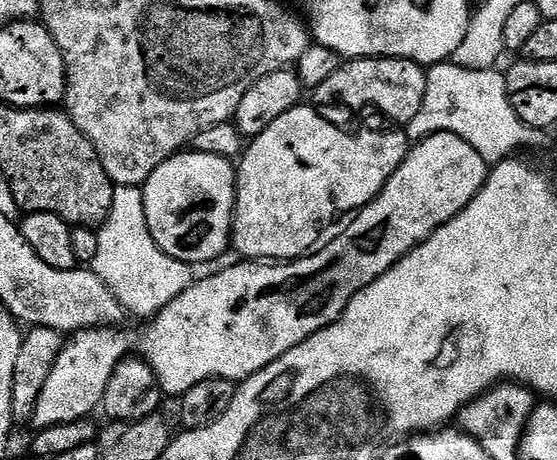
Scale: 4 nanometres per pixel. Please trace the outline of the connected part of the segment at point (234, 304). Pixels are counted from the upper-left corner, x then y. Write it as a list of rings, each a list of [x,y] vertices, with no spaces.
[[[450,133],[430,134],[423,141],[416,141],[414,145],[407,151],[407,158],[401,164],[401,168],[397,168],[397,172],[393,172],[393,176],[385,184],[385,188],[368,206],[363,207],[350,219],[351,223],[347,226],[347,231],[344,234],[339,234],[331,243],[320,245],[314,252],[308,253],[302,258],[294,260],[283,260],[276,264],[271,260],[239,260],[236,266],[227,266],[224,270],[219,270],[216,274],[211,274],[208,278],[192,281],[189,288],[185,288],[185,292],[181,292],[181,296],[177,296],[177,300],[173,300],[173,304],[165,304],[165,308],[161,313],[150,319],[140,330],[123,330],[124,328],[112,328],[110,326],[101,326],[94,330],[77,330],[74,331],[64,341],[63,351],[57,356],[57,360],[53,364],[53,372],[49,372],[49,380],[45,380],[45,388],[41,388],[41,396],[35,405],[35,416],[33,419],[36,427],[52,426],[53,424],[61,424],[62,422],[77,422],[91,416],[94,410],[100,409],[103,397],[105,396],[105,384],[109,384],[109,376],[113,376],[113,368],[117,368],[117,364],[122,358],[128,356],[138,356],[153,368],[153,372],[157,376],[159,386],[163,389],[164,395],[182,396],[185,392],[189,392],[189,388],[193,388],[193,384],[201,384],[201,380],[209,380],[210,378],[230,378],[232,380],[246,380],[252,374],[261,372],[269,364],[273,364],[273,360],[277,360],[281,356],[285,356],[285,352],[289,352],[293,348],[297,348],[297,344],[301,344],[305,340],[309,340],[309,336],[313,336],[319,330],[324,330],[326,326],[332,326],[341,315],[343,310],[349,304],[349,300],[357,292],[361,292],[361,288],[365,288],[369,284],[373,284],[373,280],[377,280],[384,272],[391,267],[395,262],[400,262],[414,246],[419,246],[425,241],[434,230],[439,226],[444,226],[449,220],[457,217],[467,205],[481,192],[481,188],[487,183],[487,175],[489,173],[489,165],[482,159],[481,154],[477,152],[477,148],[467,143],[459,135]]]

